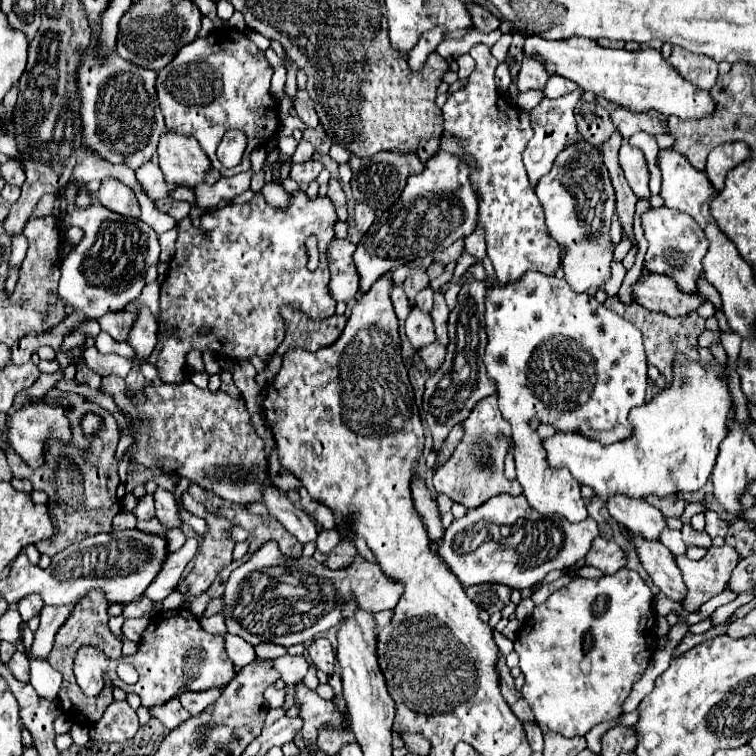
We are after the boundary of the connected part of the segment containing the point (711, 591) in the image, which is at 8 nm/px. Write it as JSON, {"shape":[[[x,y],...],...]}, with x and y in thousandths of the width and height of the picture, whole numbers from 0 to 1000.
{"shape":[[[966,721],[937,726],[937,731],[926,742],[913,742],[905,734],[897,737],[894,745],[897,745],[905,771],[910,776],[910,787],[902,798],[905,806],[923,808],[923,803],[929,798],[934,798],[939,790],[955,784],[976,739],[979,739],[976,729]]]}

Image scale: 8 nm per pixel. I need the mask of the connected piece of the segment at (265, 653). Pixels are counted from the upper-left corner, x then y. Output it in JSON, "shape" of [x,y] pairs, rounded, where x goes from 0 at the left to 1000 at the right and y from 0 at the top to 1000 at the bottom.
{"shape":[[[347,851],[347,853],[339,853],[336,858],[339,858],[339,866],[341,869],[349,869],[349,872],[360,872],[360,869],[378,866],[378,856],[362,853],[362,851]]]}

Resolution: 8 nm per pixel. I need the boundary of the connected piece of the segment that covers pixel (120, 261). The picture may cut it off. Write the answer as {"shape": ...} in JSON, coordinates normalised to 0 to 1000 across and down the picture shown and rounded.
{"shape":[[[93,242],[85,253],[90,274],[85,292],[111,303],[111,316],[95,327],[79,351],[82,366],[77,377],[77,390],[90,398],[98,411],[108,411],[116,422],[130,422],[138,414],[159,411],[172,398],[177,398],[190,382],[190,366],[198,351],[209,348],[212,321],[206,306],[188,290],[164,287],[148,282],[132,269],[119,274],[101,271],[103,250]]]}

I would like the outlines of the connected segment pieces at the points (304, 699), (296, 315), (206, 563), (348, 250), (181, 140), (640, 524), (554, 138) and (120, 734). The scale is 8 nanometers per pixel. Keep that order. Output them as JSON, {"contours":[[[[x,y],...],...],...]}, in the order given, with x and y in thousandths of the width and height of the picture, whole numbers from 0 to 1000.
{"contours":[[[[394,903],[392,927],[397,933],[397,948],[402,951],[398,976],[409,999],[411,999],[413,988],[418,987],[423,959],[439,956],[444,962],[460,962],[460,951],[458,951],[455,940],[439,925],[431,927],[426,922],[421,922],[421,917],[410,914],[402,903]]],[[[376,406],[370,409],[370,414],[376,425],[384,430],[384,435],[378,440],[378,448],[365,462],[368,470],[376,470],[389,459],[397,459],[405,464],[421,464],[426,459],[434,459],[450,446],[450,440],[458,433],[455,417],[439,417],[429,425],[407,425],[402,414],[386,406]]],[[[243,649],[243,652],[241,652],[241,665],[243,665],[243,671],[246,671],[254,681],[272,687],[272,692],[278,694],[278,697],[275,697],[275,705],[270,708],[270,713],[267,713],[267,718],[265,718],[262,734],[259,734],[259,739],[257,739],[257,753],[254,753],[254,755],[249,758],[249,763],[243,766],[243,771],[249,774],[249,782],[243,784],[241,803],[246,803],[254,792],[259,792],[265,784],[270,784],[270,782],[280,774],[280,769],[288,763],[288,758],[291,758],[294,753],[299,753],[299,750],[310,742],[310,737],[307,737],[310,716],[302,710],[302,700],[304,700],[307,694],[302,694],[302,689],[296,689],[296,687],[283,684],[280,679],[275,679],[275,676],[272,676],[265,665],[259,665],[259,663],[249,655],[249,649]]],[[[442,313],[434,324],[434,351],[439,361],[434,382],[444,398],[460,401],[474,388],[471,353],[466,351],[468,329],[471,329],[468,321],[463,321],[460,316],[447,316],[447,313]]],[[[217,176],[209,189],[212,224],[217,237],[230,245],[257,250],[270,242],[278,210],[254,181],[238,181],[233,176]]],[[[810,657],[804,660],[807,681],[828,694],[833,702],[847,705],[849,710],[868,716],[873,713],[876,702],[881,700],[881,684],[865,668],[854,665],[852,660],[828,660],[828,657]]],[[[762,118],[759,123],[751,123],[746,128],[738,128],[738,131],[725,131],[720,128],[717,136],[712,142],[706,142],[701,147],[701,155],[704,155],[704,168],[706,168],[706,181],[704,187],[698,189],[698,197],[693,200],[693,218],[698,224],[698,234],[704,234],[704,242],[709,247],[712,237],[717,231],[722,231],[728,224],[730,224],[730,216],[735,210],[735,205],[757,192],[765,181],[765,173],[762,173],[762,155],[759,155],[759,142],[762,136],[767,134],[770,128],[770,120]]],[[[148,927],[135,951],[122,962],[119,975],[124,980],[135,980],[135,983],[161,983],[177,975],[177,970],[183,967],[183,946],[180,940],[169,933],[169,927]]]]}

